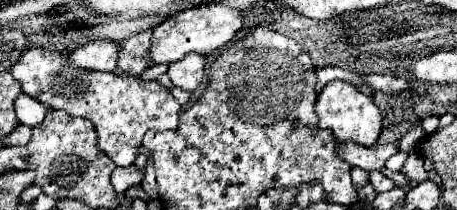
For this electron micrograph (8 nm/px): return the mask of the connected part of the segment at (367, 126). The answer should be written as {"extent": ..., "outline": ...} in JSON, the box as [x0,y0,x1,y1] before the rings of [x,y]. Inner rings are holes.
{"extent":[315,80,381,146],"outline":[[[341,80],[329,82],[317,98],[315,112],[319,116],[319,128],[329,128],[337,142],[353,140],[361,146],[375,146],[381,134],[381,112],[373,102],[373,96],[365,94],[361,88],[349,82],[341,82]]]}

